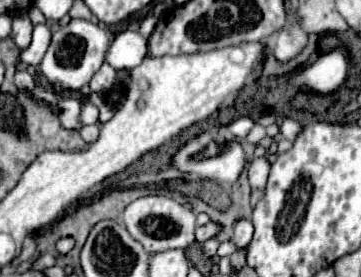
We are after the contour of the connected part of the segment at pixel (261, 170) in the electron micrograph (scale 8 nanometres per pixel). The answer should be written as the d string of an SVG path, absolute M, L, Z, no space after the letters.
M255 157L251 163L249 163L249 183L251 187L257 187L257 189L263 189L265 183L267 183L267 175L269 175L269 163L265 157Z

